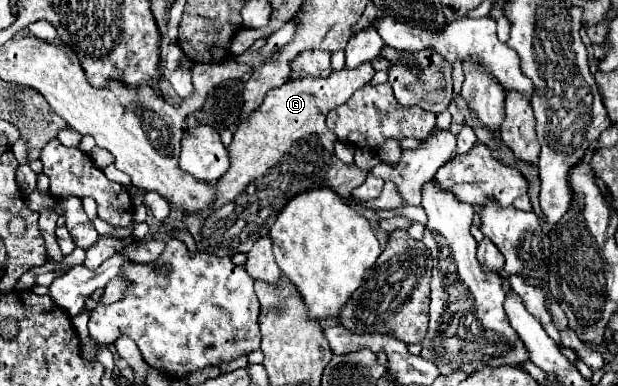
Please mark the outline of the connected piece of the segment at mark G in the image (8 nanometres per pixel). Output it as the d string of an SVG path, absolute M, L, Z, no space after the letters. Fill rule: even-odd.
M363 62L359 68L343 68L327 78L313 78L313 76L297 78L297 80L291 78L283 86L269 90L259 110L255 110L245 122L241 122L233 134L233 142L227 148L231 166L227 174L223 174L223 178L219 178L219 182L215 184L217 198L213 206L191 218L185 216L185 226L197 242L197 250L215 256L233 256L237 252L247 254L257 238L269 234L271 226L275 224L285 204L301 192L315 188L331 188L341 198L349 198L351 190L365 182L367 170L359 170L357 166L347 166L335 156L333 150L335 134L325 126L325 116L329 110L345 104L353 96L353 92L359 90L363 84L367 84L373 76L375 76L373 62ZM231 206L235 214L217 212L219 208L231 208Z

